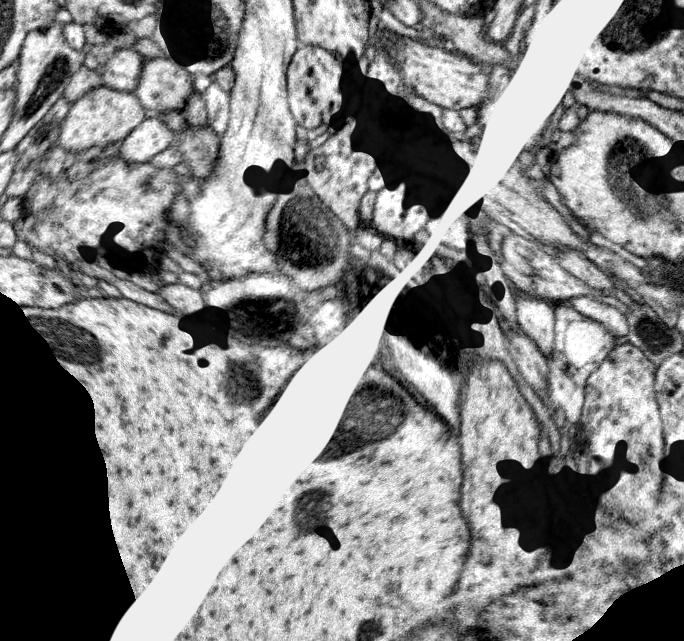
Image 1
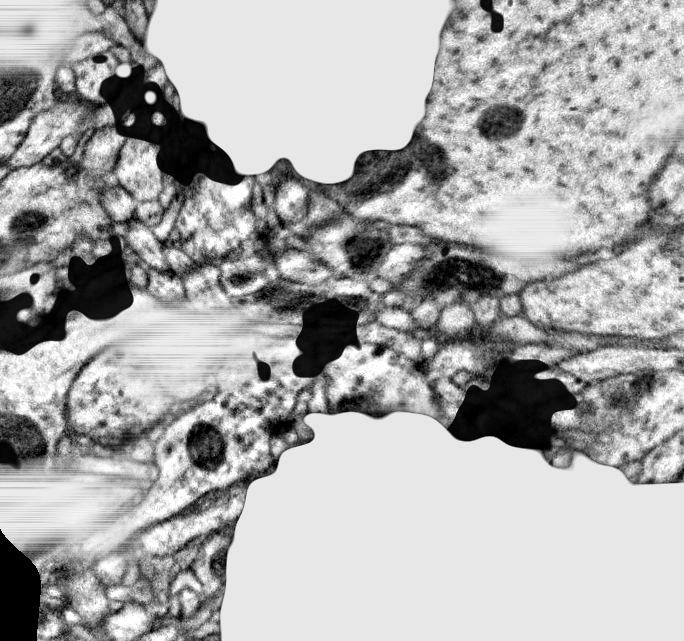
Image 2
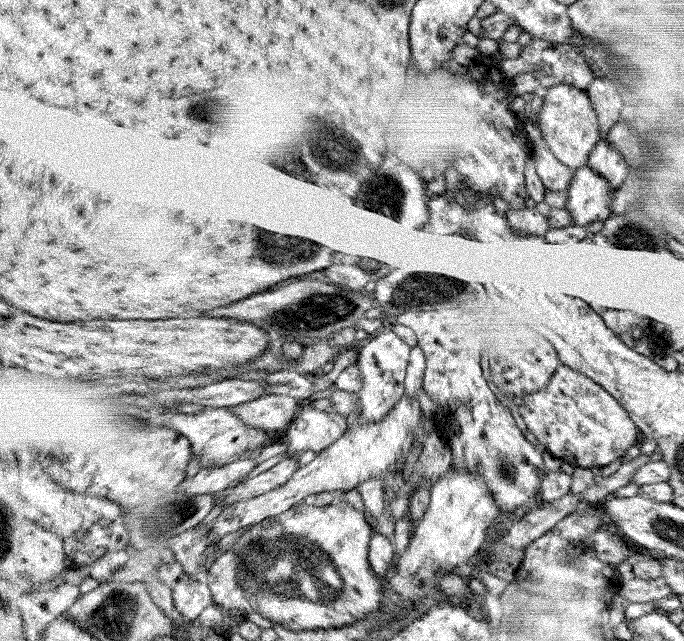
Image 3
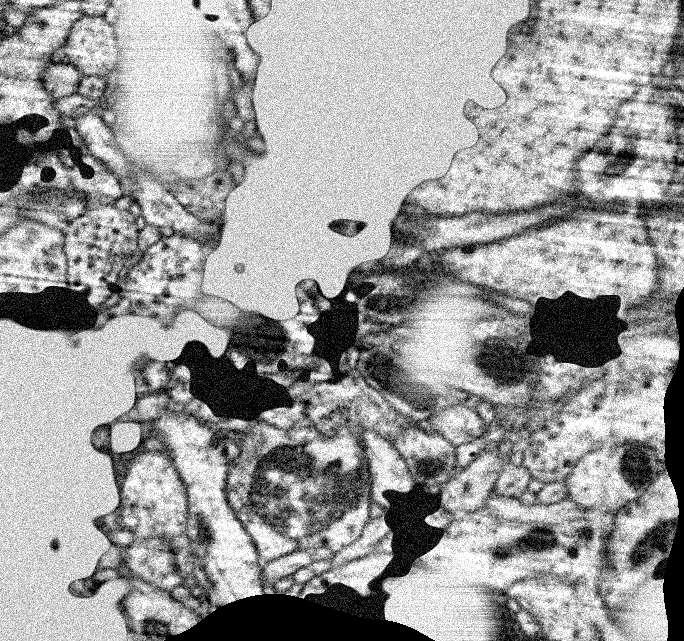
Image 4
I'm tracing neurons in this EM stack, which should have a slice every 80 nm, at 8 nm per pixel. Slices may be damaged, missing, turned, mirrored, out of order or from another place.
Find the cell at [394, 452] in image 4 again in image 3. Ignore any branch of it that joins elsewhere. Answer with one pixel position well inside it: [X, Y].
[347, 461]

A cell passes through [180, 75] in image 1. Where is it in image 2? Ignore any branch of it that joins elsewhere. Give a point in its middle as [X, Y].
[150, 249]

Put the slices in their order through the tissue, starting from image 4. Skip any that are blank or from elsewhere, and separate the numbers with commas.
4, 2, 3, 1

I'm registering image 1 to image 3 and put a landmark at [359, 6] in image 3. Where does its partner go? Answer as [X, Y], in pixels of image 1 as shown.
[118, 370]

